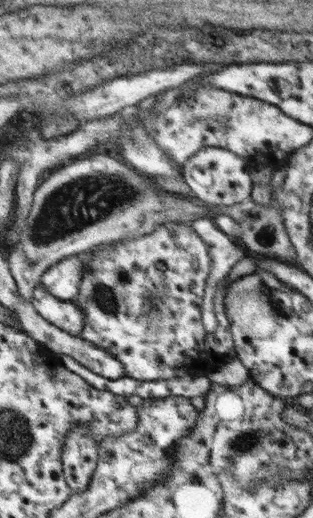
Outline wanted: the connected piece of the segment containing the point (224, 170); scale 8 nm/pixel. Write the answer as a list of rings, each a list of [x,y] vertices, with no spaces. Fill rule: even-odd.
[[[203,147],[189,157],[182,166],[181,178],[184,189],[190,195],[202,200],[205,206],[232,206],[249,198],[251,193],[250,164],[243,158],[222,148]]]

